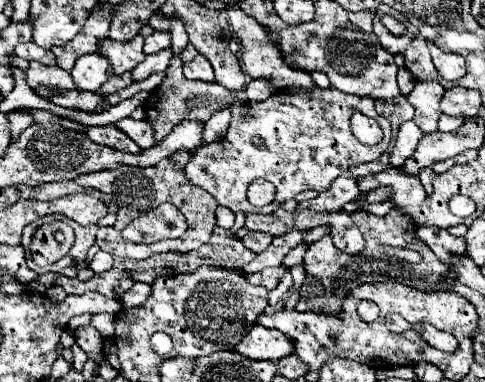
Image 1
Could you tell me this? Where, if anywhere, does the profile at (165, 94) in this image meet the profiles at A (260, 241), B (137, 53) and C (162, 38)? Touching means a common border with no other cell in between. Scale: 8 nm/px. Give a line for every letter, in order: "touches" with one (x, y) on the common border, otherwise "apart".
A: apart
B: apart
C: touches (170, 35)

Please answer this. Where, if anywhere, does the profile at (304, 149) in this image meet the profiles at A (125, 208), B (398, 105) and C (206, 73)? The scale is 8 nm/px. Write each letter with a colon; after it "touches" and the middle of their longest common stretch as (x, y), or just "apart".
A: touches (200, 187)
B: touches (383, 116)
C: apart

